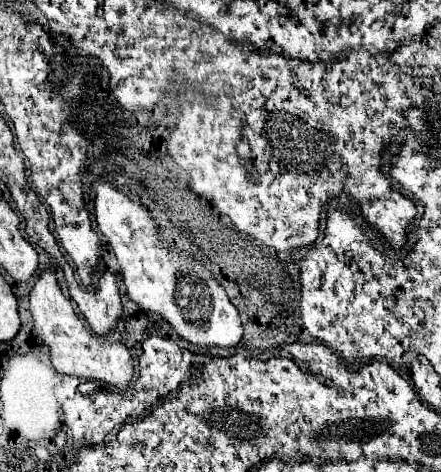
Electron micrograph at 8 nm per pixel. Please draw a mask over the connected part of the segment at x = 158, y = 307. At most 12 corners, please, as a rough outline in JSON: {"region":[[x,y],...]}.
{"region":[[94,182],[128,298],[200,348],[236,346],[240,314],[180,262],[144,206]]}

